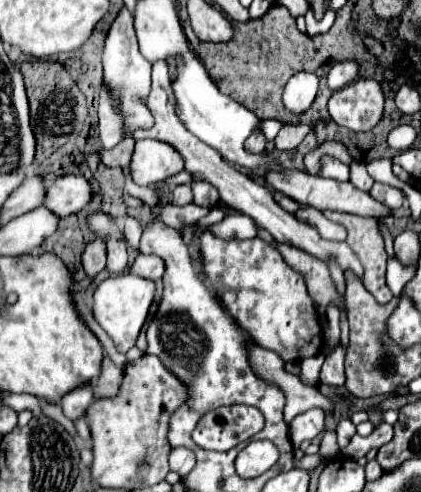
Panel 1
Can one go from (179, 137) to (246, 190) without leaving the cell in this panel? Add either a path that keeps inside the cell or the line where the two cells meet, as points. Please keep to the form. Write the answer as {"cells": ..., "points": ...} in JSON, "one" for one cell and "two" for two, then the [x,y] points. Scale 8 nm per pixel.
{"cells":"one","points":[[203,165]]}

